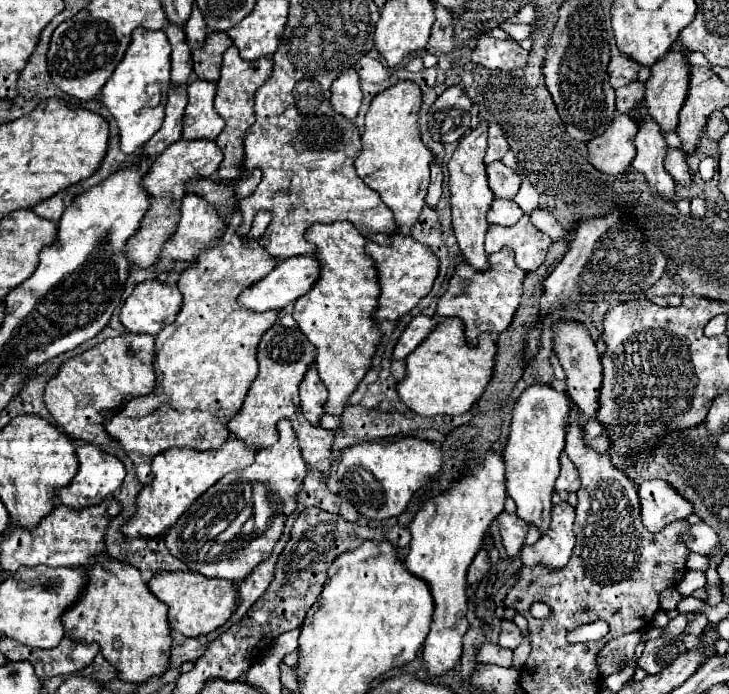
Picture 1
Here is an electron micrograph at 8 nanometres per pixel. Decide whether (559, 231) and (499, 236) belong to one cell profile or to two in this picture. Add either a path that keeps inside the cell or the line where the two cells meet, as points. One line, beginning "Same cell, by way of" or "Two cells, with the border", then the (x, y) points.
Two cells, with the border (529, 215), (530, 221), (536, 226), (536, 229), (539, 229), (540, 231), (547, 233), (552, 238), (553, 242)

